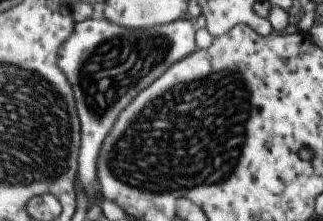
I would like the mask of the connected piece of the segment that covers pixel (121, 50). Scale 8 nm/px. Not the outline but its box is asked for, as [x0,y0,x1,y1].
[56,16,196,203]

